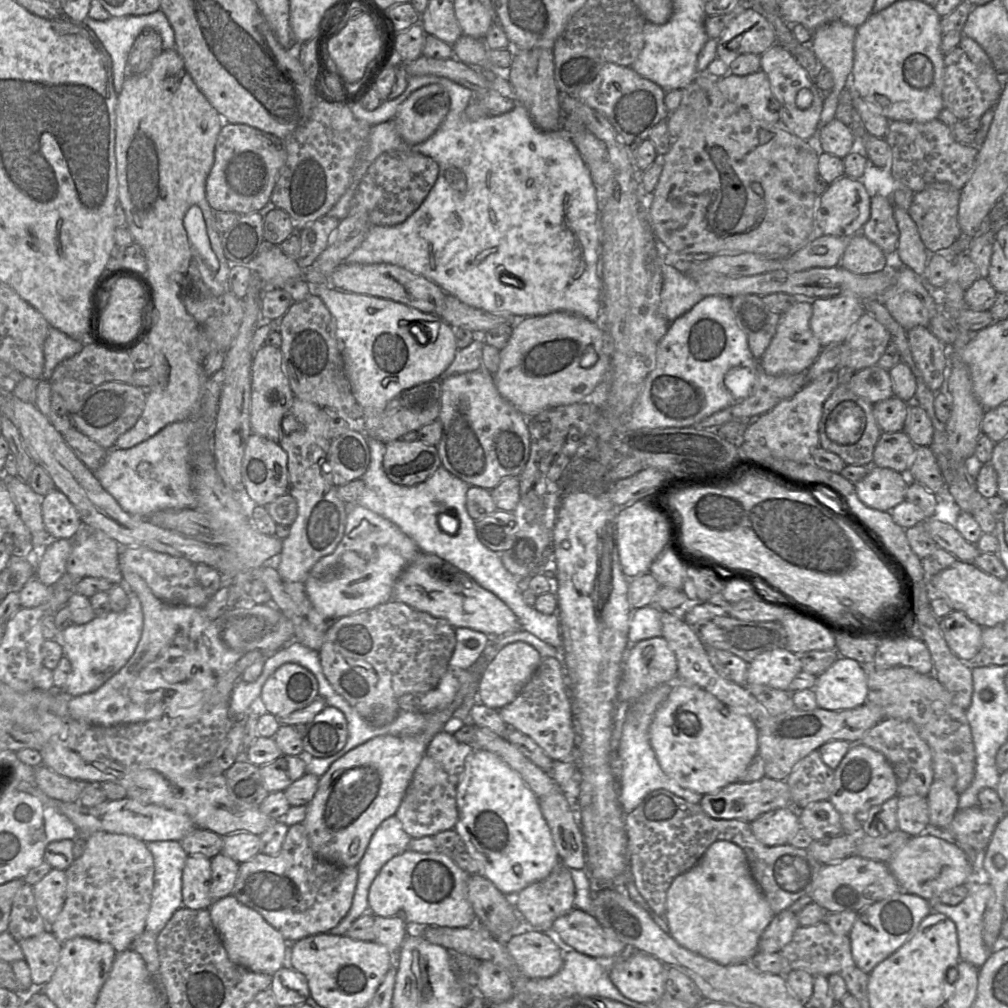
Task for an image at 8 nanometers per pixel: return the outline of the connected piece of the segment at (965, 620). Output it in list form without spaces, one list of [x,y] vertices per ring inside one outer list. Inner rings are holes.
[[[957,610],[940,619],[940,628],[950,650],[970,664],[981,647],[983,628]]]

